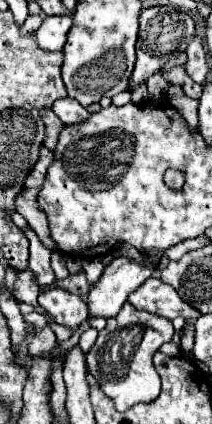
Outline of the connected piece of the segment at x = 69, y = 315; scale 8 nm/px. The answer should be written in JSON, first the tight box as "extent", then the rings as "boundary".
{"extent":[38,288,88,332],"boundary":[[[50,288],[38,296],[38,304],[54,318],[56,324],[68,326],[72,332],[88,320],[88,306],[80,296],[74,296],[62,288]]]}

